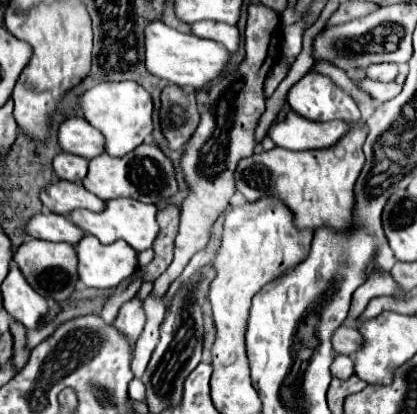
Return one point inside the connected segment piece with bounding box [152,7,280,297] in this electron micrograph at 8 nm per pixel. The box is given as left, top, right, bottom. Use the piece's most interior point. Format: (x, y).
(225, 134)

